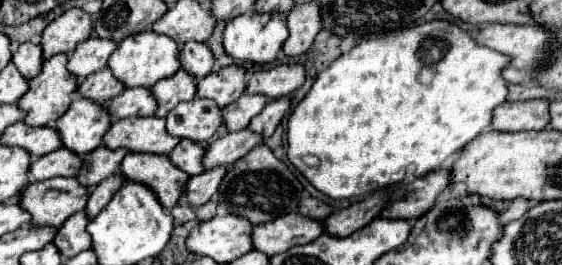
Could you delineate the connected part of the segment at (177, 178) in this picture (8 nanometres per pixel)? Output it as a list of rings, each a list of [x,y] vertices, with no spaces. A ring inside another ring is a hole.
[[[129,153],[121,163],[121,173],[129,181],[151,187],[167,209],[173,209],[179,203],[185,195],[185,181],[189,181],[189,175],[175,169],[167,155],[153,153]]]

